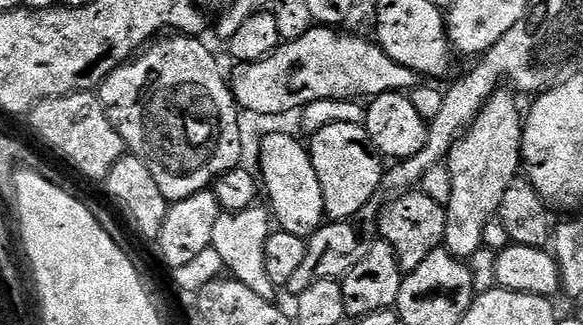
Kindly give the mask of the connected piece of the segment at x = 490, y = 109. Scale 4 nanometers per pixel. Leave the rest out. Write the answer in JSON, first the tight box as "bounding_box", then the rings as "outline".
{"bounding_box":[442,88,525,259],"outline":[[[510,88],[496,89],[446,159],[449,175],[453,175],[453,192],[445,207],[447,218],[442,248],[454,257],[468,259],[483,248],[485,227],[496,220],[505,191],[520,176],[525,117],[522,112],[519,114],[518,99]]]}

